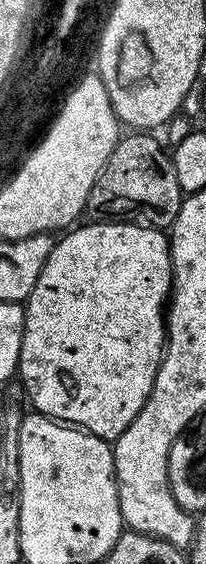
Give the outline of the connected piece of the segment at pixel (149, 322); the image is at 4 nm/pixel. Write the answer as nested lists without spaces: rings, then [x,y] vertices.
[[[89,221],[86,227],[77,225],[68,233],[62,234],[54,242],[51,257],[47,257],[47,265],[43,265],[43,273],[39,273],[39,281],[35,281],[35,289],[24,304],[25,332],[21,346],[21,362],[19,364],[19,380],[25,386],[29,399],[33,402],[32,410],[46,417],[72,425],[95,437],[112,441],[118,439],[135,421],[139,409],[147,401],[151,389],[155,385],[155,373],[161,364],[161,356],[165,353],[167,338],[167,304],[173,290],[173,262],[169,256],[169,240],[164,230],[155,227],[141,227],[137,223],[119,223],[116,221]]]

